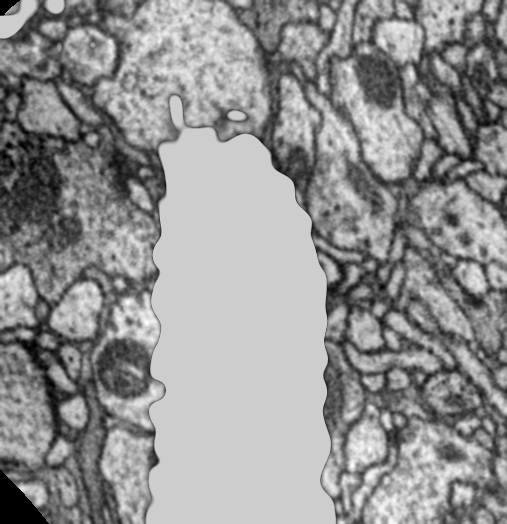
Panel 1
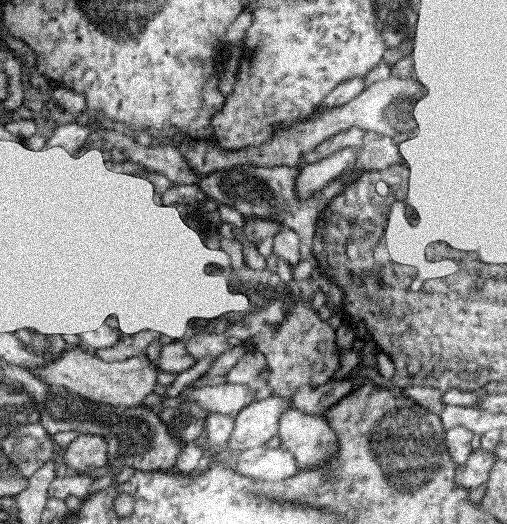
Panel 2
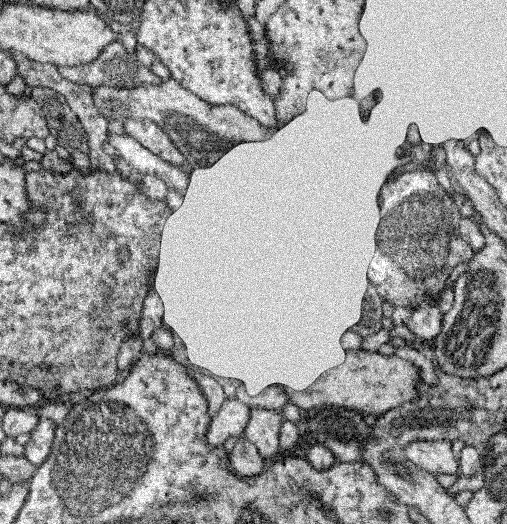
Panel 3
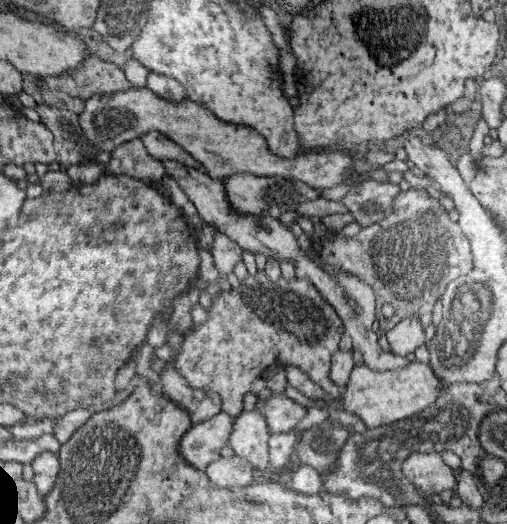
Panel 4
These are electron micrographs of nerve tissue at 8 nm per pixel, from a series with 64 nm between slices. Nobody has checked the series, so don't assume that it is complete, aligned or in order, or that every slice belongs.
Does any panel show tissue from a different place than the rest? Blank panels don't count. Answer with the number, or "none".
1

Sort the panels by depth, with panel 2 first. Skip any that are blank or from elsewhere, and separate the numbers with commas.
2, 4, 3

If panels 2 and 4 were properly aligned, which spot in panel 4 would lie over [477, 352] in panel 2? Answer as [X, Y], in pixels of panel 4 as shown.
[18, 372]

